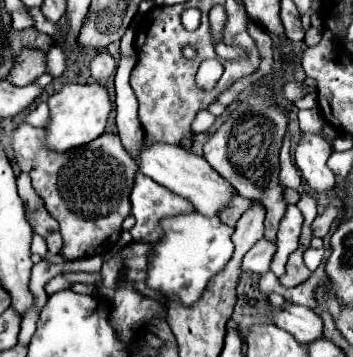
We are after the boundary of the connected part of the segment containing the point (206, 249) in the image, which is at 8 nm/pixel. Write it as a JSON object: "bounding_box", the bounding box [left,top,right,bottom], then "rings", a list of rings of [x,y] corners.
{"bounding_box":[147,213,233,305],"rings":[[[199,213],[179,215],[165,219],[163,239],[153,245],[149,257],[149,279],[147,285],[165,293],[169,299],[177,299],[183,305],[193,305],[205,291],[211,277],[215,277],[233,255],[233,227],[221,223],[221,219],[205,217]]]}

